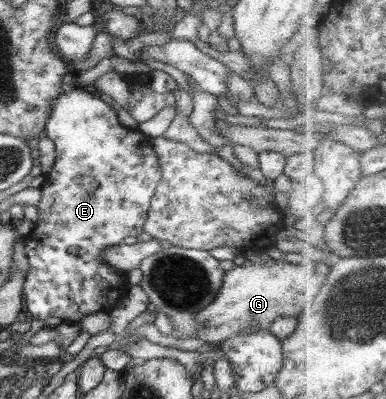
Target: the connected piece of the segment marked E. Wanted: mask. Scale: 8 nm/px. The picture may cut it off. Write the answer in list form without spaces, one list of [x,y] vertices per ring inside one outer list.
[[[75,84],[65,88],[53,102],[43,135],[55,144],[56,158],[40,187],[41,199],[36,205],[39,221],[24,240],[29,261],[29,272],[22,288],[24,305],[34,319],[57,316],[64,322],[78,323],[87,314],[107,313],[127,292],[128,272],[106,264],[101,254],[107,248],[123,243],[127,236],[137,237],[144,232],[150,203],[162,172],[151,138],[122,126],[112,105]]]

